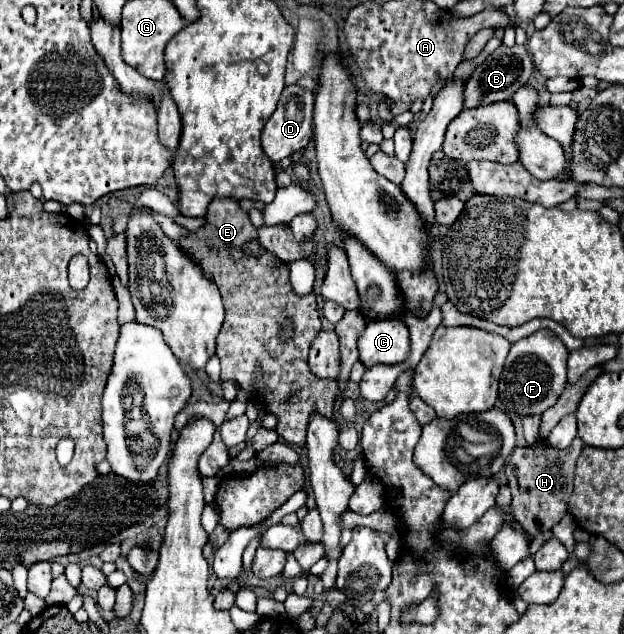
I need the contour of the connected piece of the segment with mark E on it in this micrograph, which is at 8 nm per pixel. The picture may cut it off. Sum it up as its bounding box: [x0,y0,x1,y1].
[178,198,336,446]

